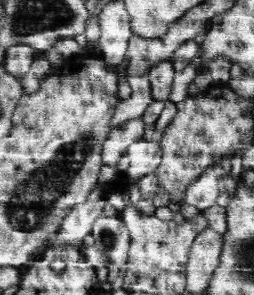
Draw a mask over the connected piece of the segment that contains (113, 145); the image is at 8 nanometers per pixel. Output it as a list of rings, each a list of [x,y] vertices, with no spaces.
[[[143,114],[127,119],[118,130],[113,129],[112,134],[109,134],[107,148],[103,154],[105,165],[117,166],[119,157],[133,143],[143,139],[145,130],[147,130],[147,121],[145,121]]]

